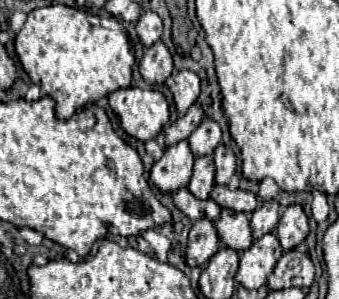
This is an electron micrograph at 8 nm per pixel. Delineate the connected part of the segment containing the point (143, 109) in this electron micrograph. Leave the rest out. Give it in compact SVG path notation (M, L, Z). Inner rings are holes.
M123 88L117 92L109 94L109 106L111 110L117 114L119 118L119 126L125 134L129 134L131 138L137 138L141 142L155 138L163 124L167 124L169 120L169 104L163 98L161 92L157 90L141 90L141 88Z

